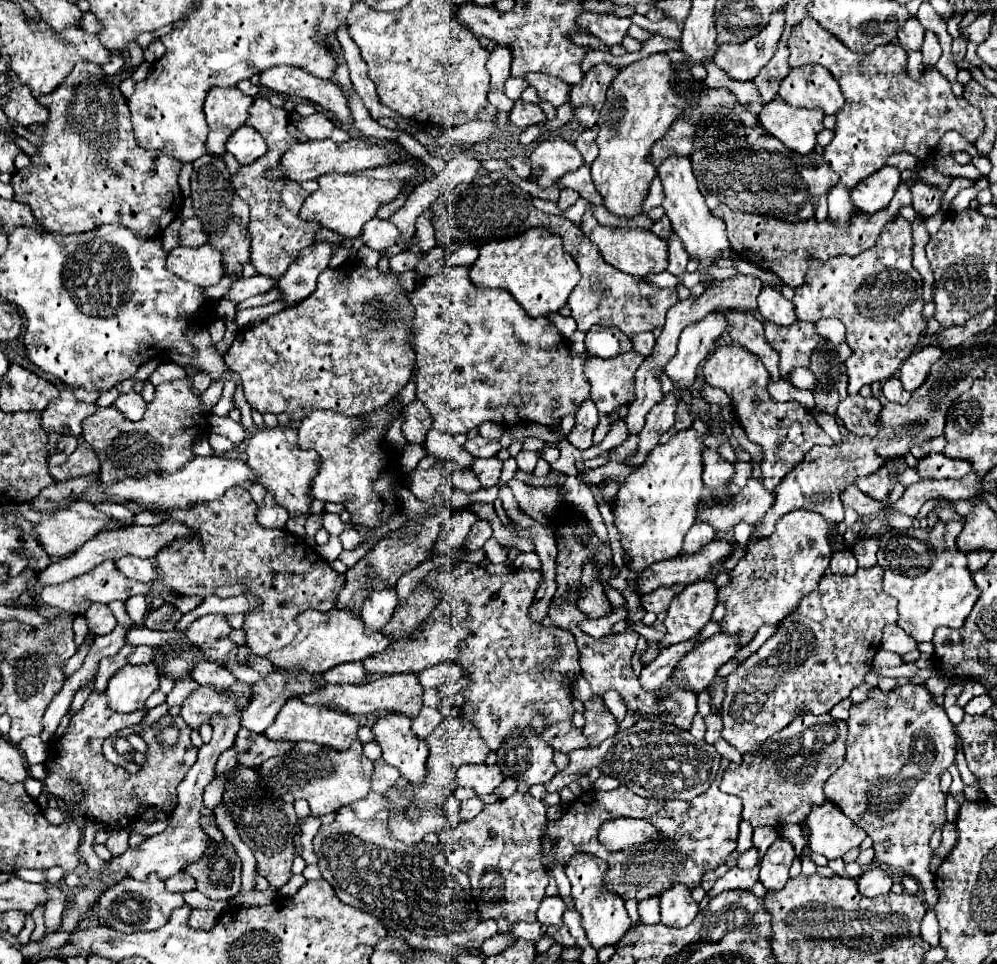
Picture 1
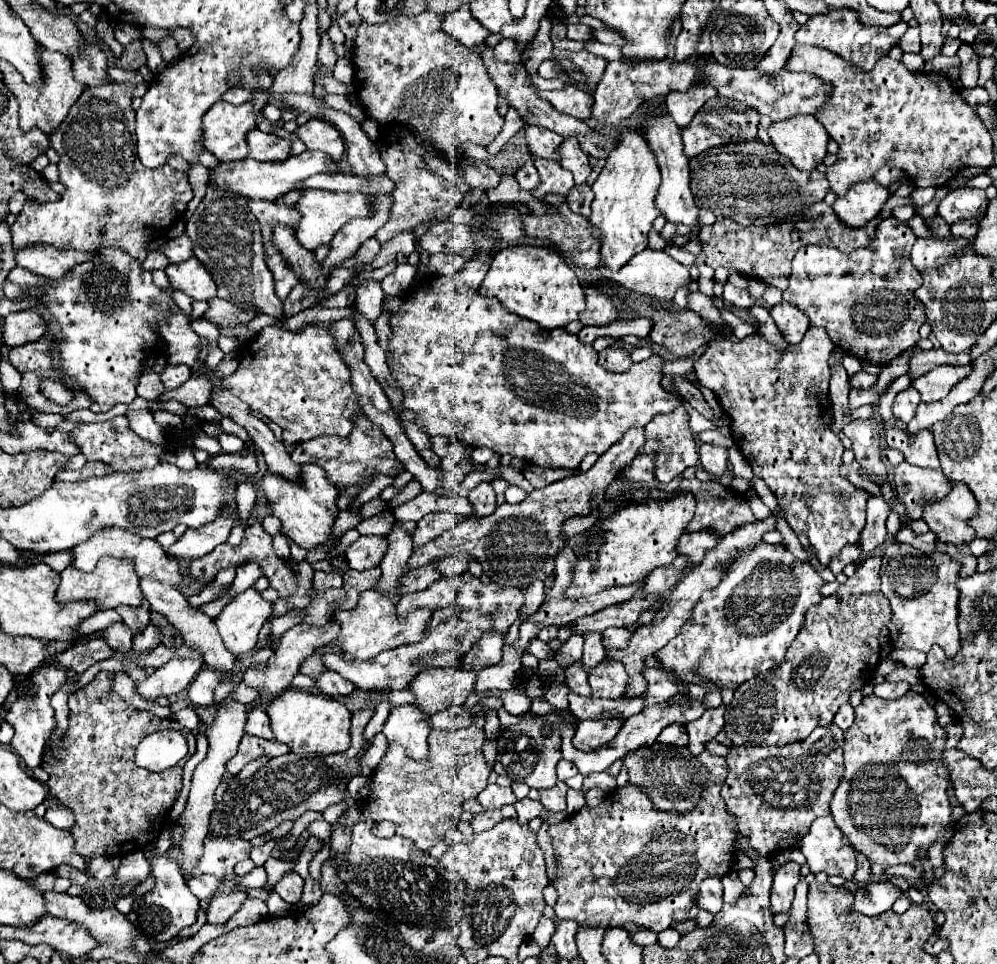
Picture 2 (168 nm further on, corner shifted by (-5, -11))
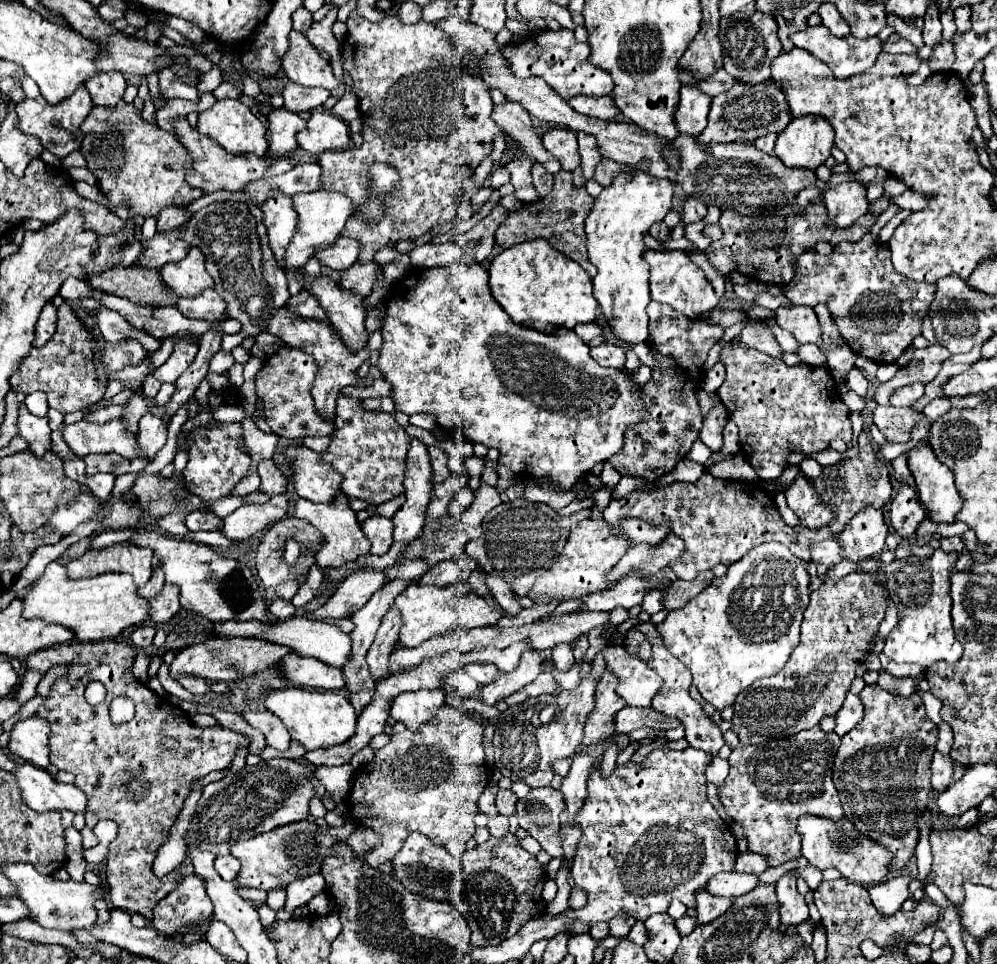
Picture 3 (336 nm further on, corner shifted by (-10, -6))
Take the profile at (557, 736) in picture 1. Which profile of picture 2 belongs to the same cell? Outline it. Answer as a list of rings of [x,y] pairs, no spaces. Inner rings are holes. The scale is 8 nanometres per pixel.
[[[621,717],[581,721],[577,725],[577,733],[573,737],[573,745],[577,749],[581,749],[581,751],[595,751],[595,749],[599,749],[599,745],[611,741],[621,727],[623,727],[623,719]]]

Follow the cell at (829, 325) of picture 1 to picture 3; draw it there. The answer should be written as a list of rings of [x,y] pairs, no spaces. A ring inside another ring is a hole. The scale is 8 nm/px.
[[[854,366],[854,368],[848,372],[848,376],[846,376],[846,386],[848,386],[850,390],[854,390],[856,394],[860,394],[860,396],[866,396],[866,394],[868,394],[868,380],[866,380],[866,376],[862,374],[862,370],[860,370],[858,366]]]

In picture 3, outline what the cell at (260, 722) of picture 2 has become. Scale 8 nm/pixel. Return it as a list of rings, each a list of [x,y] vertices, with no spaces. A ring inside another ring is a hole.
[[[258,710],[258,712],[244,714],[244,720],[266,736],[268,746],[272,746],[276,750],[288,750],[290,734],[288,734],[286,726],[274,714],[270,714],[268,710]]]

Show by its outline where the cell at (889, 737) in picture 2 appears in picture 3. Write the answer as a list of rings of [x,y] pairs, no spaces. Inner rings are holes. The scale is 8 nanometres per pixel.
[[[872,684],[860,692],[860,700],[864,704],[864,716],[848,734],[842,736],[842,744],[834,762],[834,782],[842,800],[844,816],[854,824],[856,830],[878,842],[892,854],[888,868],[890,872],[896,872],[902,870],[912,858],[920,836],[920,820],[934,798],[930,784],[930,764],[936,750],[938,726],[926,716],[924,704],[918,694],[900,698],[882,690],[878,684]]]

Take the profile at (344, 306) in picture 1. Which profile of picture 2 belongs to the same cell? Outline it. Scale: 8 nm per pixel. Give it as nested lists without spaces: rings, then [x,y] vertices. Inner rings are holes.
[[[277,327],[261,329],[259,337],[249,345],[247,353],[241,357],[239,369],[235,375],[227,377],[227,389],[243,403],[249,403],[253,411],[261,411],[273,423],[283,429],[283,441],[289,445],[297,445],[323,435],[345,437],[351,433],[351,417],[359,413],[361,407],[353,397],[353,389],[349,385],[349,369],[345,361],[337,355],[335,339],[319,327],[305,327],[297,333]]]

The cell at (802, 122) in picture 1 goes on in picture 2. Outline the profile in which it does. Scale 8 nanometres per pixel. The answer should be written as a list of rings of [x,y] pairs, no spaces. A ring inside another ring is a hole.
[[[813,115],[773,123],[767,133],[773,147],[801,171],[815,169],[827,155],[829,135]]]

